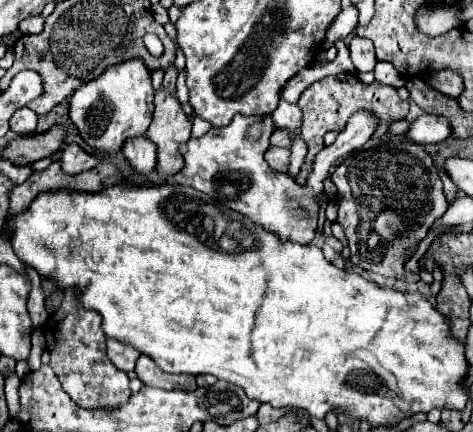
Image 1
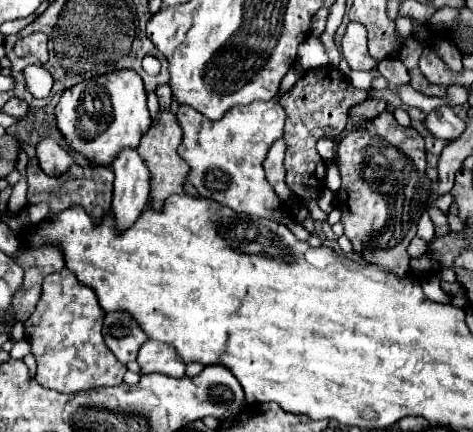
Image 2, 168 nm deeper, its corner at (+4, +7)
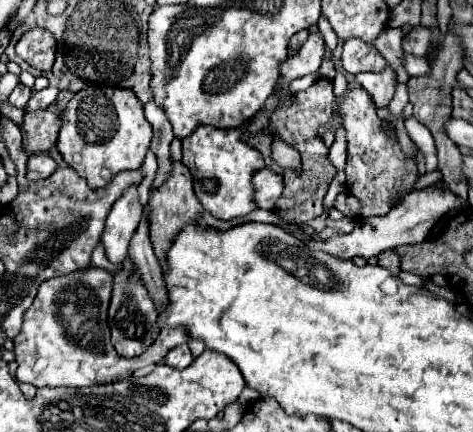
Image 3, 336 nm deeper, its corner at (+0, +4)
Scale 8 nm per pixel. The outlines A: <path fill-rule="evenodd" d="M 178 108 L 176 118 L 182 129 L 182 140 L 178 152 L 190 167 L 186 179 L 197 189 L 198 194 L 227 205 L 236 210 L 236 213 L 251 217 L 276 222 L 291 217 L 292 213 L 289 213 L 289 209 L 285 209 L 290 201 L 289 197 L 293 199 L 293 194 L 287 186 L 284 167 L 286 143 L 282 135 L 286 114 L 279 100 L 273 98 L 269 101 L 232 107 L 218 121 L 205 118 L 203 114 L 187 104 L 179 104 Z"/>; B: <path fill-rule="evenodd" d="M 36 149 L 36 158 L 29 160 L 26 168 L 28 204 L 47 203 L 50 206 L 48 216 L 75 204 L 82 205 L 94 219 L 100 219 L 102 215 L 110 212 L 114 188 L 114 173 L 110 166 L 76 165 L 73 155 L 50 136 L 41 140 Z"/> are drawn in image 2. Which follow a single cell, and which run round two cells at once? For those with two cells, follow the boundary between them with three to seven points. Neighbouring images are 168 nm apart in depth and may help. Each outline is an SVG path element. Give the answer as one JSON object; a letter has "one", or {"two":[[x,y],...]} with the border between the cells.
{"A":{"two":[[281,138],[278,137],[268,148],[262,168],[273,191],[287,203]]},"B":{"two":[[36,158],[37,163],[51,176],[60,175],[74,164]]}}

